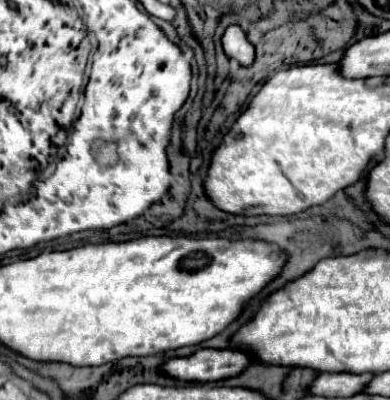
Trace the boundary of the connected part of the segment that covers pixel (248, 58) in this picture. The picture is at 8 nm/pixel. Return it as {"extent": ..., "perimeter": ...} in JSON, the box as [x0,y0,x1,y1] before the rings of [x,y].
{"extent":[222,26,254,66],"perimeter":[[[230,26],[226,34],[222,36],[222,46],[228,58],[236,60],[242,66],[252,66],[254,64],[254,46],[250,44],[246,32],[240,26]]]}

